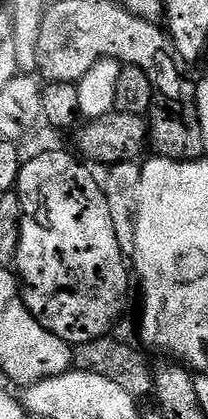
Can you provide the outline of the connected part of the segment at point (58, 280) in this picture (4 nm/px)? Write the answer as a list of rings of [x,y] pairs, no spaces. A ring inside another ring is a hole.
[[[73,152],[71,153],[42,153],[39,157],[32,158],[31,161],[23,160],[21,162],[16,192],[22,204],[22,230],[20,231],[20,243],[18,244],[18,256],[16,258],[16,266],[18,265],[16,273],[20,278],[22,302],[28,307],[30,314],[41,325],[48,327],[48,331],[52,331],[60,339],[64,339],[70,346],[77,347],[89,341],[95,341],[97,337],[105,337],[113,330],[110,328],[117,323],[118,316],[121,315],[122,308],[126,305],[126,296],[130,293],[130,277],[132,281],[132,273],[128,268],[128,261],[123,254],[120,243],[116,243],[116,230],[112,227],[112,214],[108,211],[105,188],[100,184],[99,178],[97,181],[85,169],[87,166]]]

